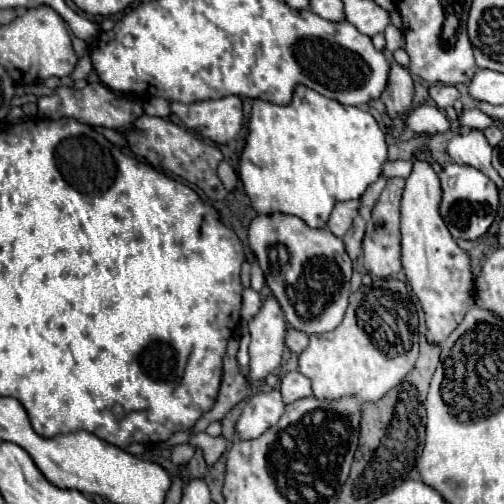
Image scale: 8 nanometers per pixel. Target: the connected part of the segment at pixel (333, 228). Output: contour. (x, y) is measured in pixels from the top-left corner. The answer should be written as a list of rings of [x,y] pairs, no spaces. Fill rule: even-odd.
[[[348,200],[348,202],[336,204],[336,208],[332,210],[332,216],[328,220],[328,230],[334,236],[340,236],[342,238],[344,232],[348,232],[348,228],[352,226],[354,216],[358,214],[358,206],[360,206],[358,200]]]

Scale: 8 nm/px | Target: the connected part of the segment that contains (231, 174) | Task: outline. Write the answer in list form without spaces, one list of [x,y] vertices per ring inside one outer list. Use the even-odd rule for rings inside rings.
[[[222,162],[220,166],[218,166],[218,178],[222,180],[222,184],[224,184],[224,188],[226,190],[234,190],[236,188],[236,172],[234,172],[234,168],[228,164],[228,162]]]

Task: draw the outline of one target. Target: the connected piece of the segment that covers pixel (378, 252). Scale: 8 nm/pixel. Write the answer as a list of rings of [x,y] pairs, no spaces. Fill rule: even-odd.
[[[390,178],[384,192],[380,194],[378,204],[372,210],[370,226],[372,232],[366,232],[364,236],[364,266],[370,274],[388,278],[396,272],[400,272],[400,200],[402,200],[402,188],[404,178]]]

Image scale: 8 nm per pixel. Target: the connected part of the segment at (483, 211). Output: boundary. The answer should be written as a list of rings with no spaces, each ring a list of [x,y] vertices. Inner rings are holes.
[[[446,164],[444,172],[440,172],[440,182],[442,182],[442,204],[440,204],[440,214],[450,230],[450,234],[456,240],[476,240],[480,236],[484,236],[488,232],[488,228],[492,226],[496,214],[498,214],[498,188],[494,186],[494,182],[484,176],[482,172],[478,172],[472,166],[464,166],[464,164]]]

